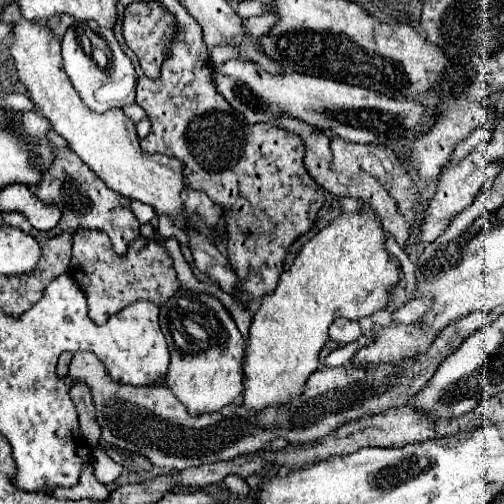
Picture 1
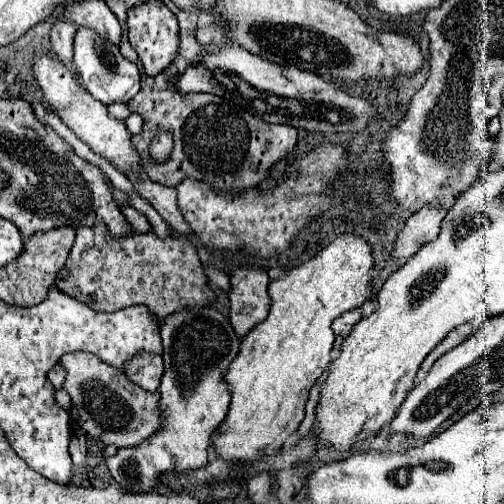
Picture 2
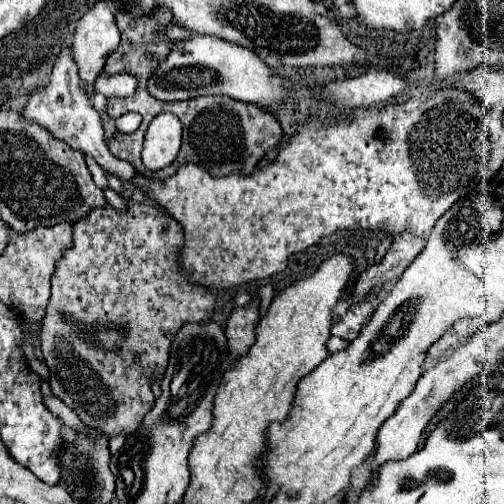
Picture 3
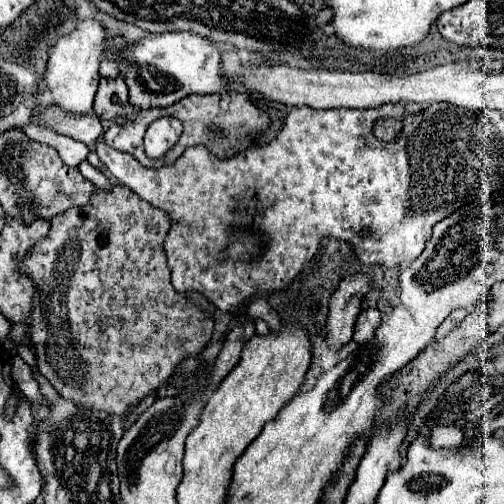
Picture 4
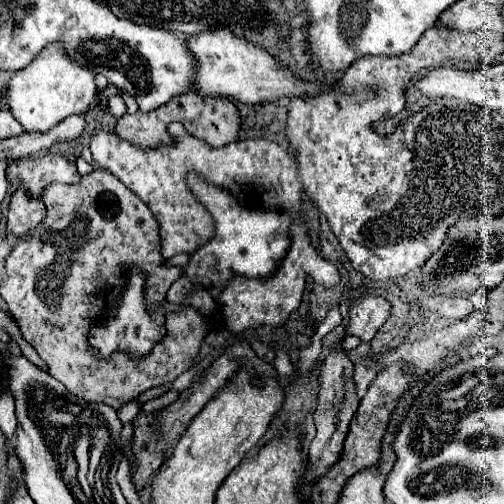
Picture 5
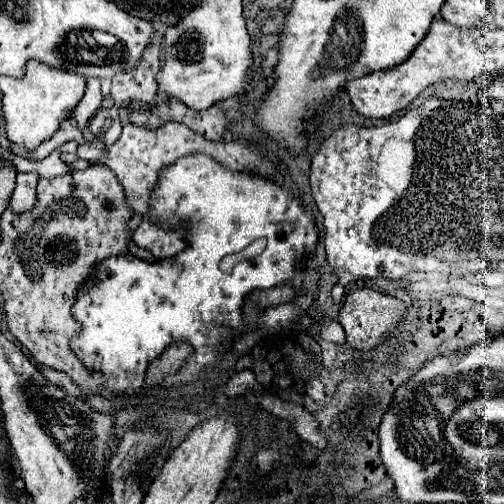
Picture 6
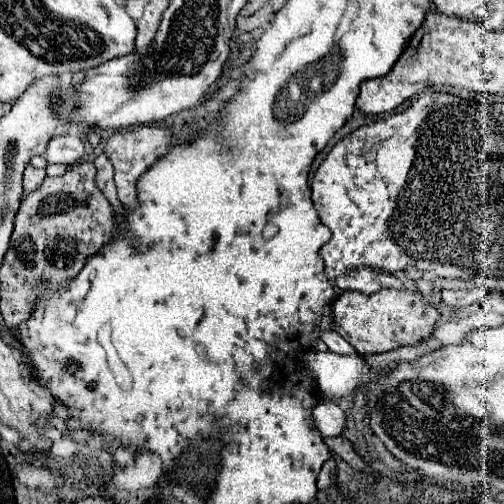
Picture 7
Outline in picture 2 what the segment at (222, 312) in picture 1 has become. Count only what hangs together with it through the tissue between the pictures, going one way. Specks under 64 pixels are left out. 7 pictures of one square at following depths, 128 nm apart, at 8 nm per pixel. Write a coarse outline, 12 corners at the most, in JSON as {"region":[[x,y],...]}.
{"region":[[212,306],[162,324],[156,434],[104,458],[126,492],[204,468],[240,340]]}

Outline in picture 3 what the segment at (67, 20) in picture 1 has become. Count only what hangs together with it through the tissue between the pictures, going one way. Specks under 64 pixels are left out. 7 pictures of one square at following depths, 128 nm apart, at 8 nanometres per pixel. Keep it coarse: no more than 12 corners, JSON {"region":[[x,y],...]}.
{"region":[[70,48],[32,94],[24,120],[72,150],[92,154],[124,182],[128,162],[110,154],[102,118],[80,88]]}

